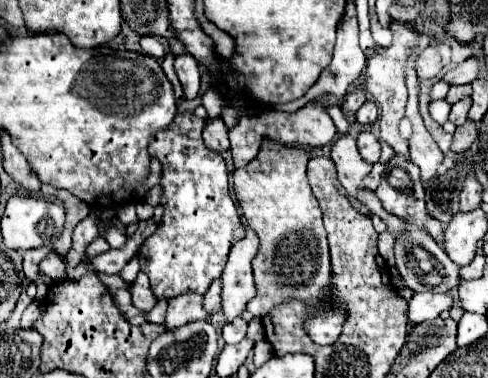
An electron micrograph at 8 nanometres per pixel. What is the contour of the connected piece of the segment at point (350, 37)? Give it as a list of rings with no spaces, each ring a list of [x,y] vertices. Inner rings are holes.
[[[343,17],[343,21],[339,23],[339,29],[337,29],[337,43],[335,43],[335,51],[333,51],[333,59],[331,59],[331,63],[327,65],[327,69],[321,73],[321,77],[319,77],[319,81],[311,87],[311,91],[303,97],[303,99],[299,99],[299,101],[291,101],[291,103],[285,104],[268,104],[263,105],[263,109],[275,109],[279,111],[285,112],[293,112],[297,107],[301,107],[301,105],[305,105],[307,101],[311,101],[311,99],[315,99],[315,97],[319,97],[319,95],[335,95],[342,100],[341,105],[343,105],[343,95],[347,93],[347,89],[349,89],[349,85],[353,83],[353,81],[357,81],[359,79],[359,75],[361,75],[361,71],[365,69],[365,65],[367,65],[367,57],[365,57],[365,53],[361,51],[361,47],[359,47],[359,29],[357,29],[357,17]]]

